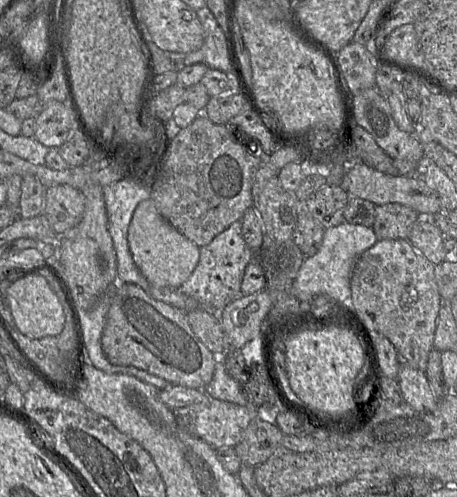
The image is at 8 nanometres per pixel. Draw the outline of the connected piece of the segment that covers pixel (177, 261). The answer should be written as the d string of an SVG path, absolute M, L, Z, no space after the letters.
M150 198L140 202L134 210L127 240L134 264L152 286L179 288L199 261L200 248L169 224Z

